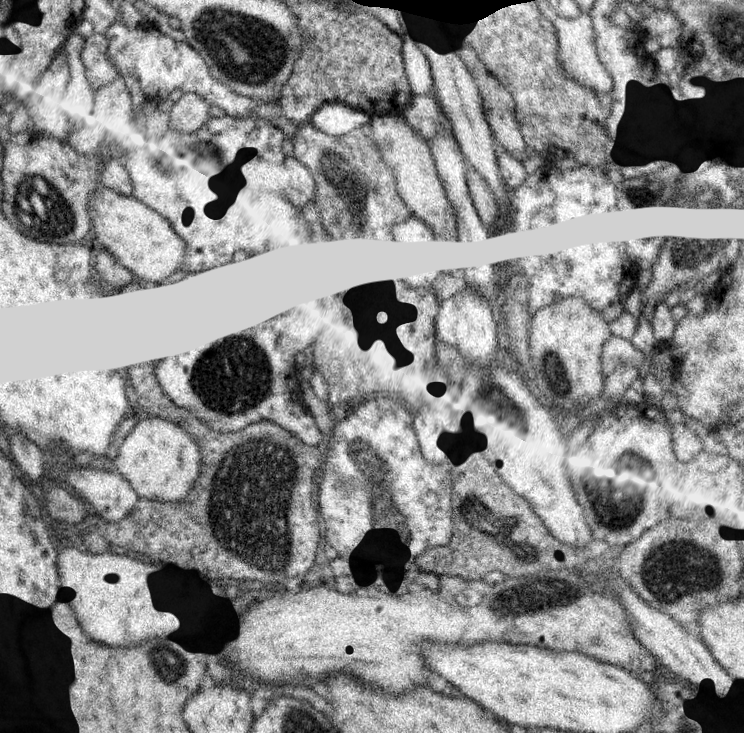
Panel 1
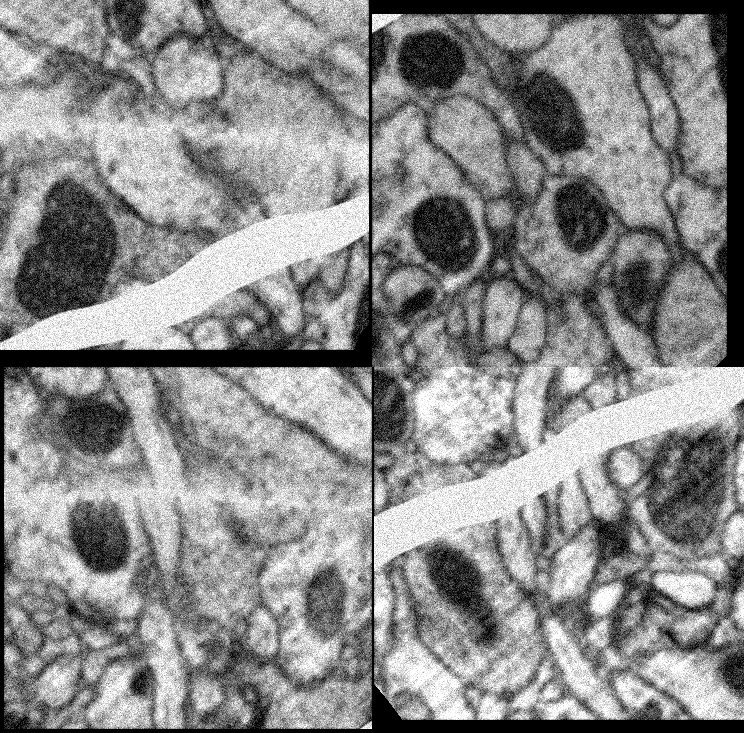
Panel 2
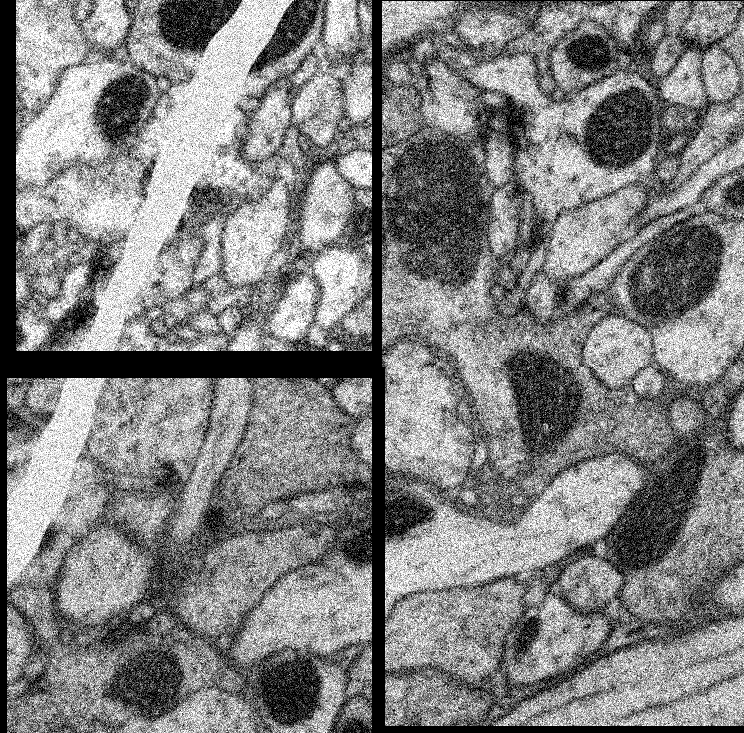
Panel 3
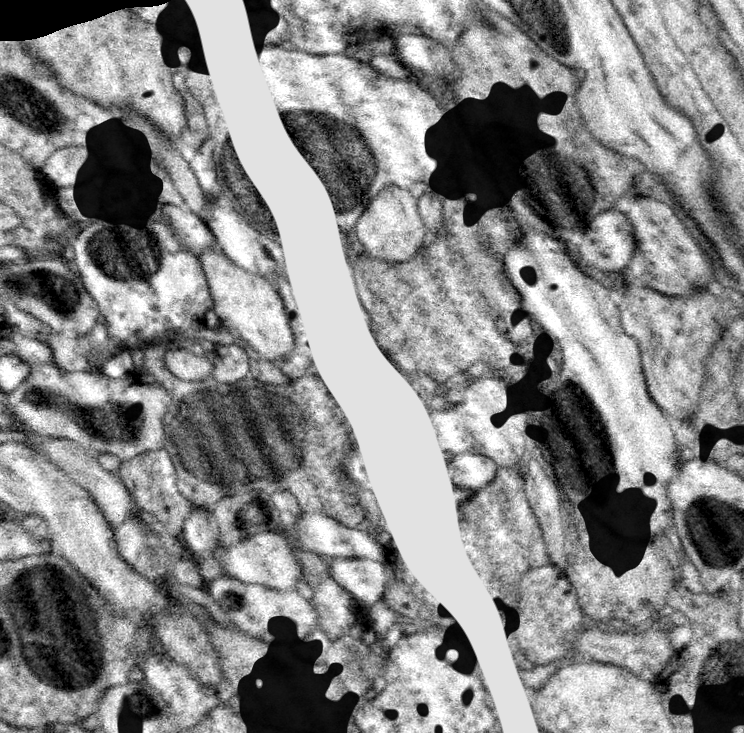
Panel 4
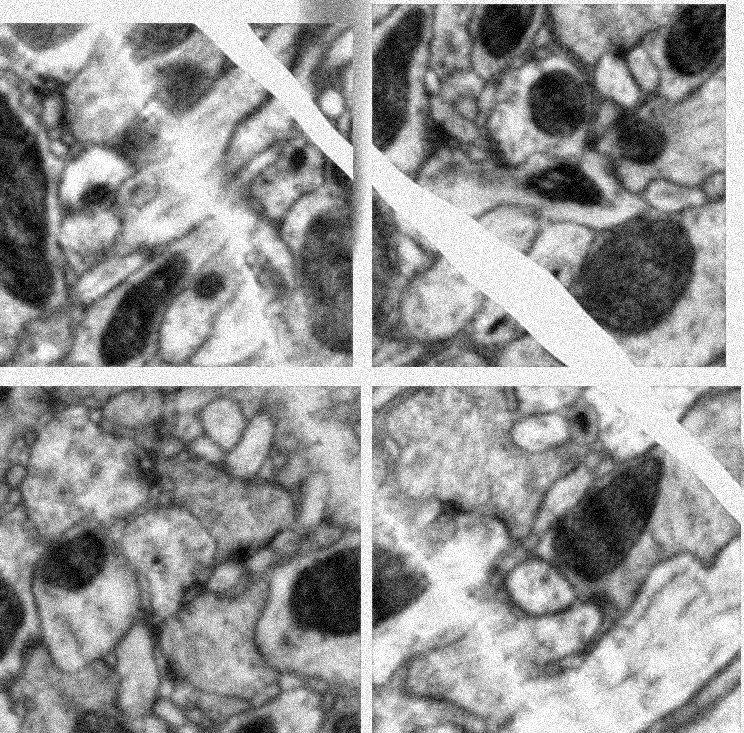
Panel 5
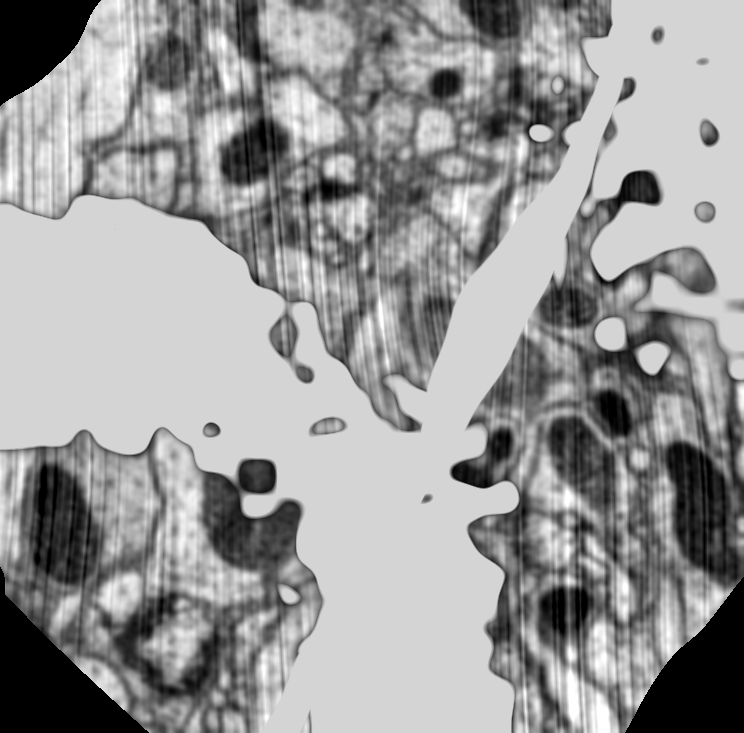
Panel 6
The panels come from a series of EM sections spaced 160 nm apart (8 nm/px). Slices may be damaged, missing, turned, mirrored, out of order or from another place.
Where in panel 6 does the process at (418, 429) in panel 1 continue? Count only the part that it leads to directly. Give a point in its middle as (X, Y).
(340, 169)

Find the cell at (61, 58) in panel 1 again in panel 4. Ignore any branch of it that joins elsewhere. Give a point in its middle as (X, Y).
(6, 97)

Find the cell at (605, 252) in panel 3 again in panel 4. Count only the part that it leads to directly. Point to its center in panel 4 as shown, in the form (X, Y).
(250, 304)

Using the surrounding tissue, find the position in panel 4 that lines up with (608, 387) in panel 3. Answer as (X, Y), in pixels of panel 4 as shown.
(431, 232)

